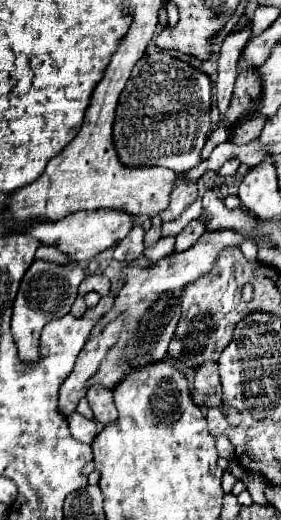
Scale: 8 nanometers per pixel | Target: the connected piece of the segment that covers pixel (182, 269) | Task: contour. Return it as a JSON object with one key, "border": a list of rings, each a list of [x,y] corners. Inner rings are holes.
{"border":[[[213,230],[205,232],[189,250],[173,252],[153,266],[123,266],[121,290],[113,308],[93,328],[93,334],[85,344],[85,350],[81,350],[73,372],[63,380],[59,388],[59,412],[63,416],[71,416],[91,384],[105,384],[107,388],[113,388],[117,378],[121,378],[129,366],[145,366],[145,362],[157,362],[165,358],[169,340],[181,316],[183,286],[207,274],[215,266],[221,250],[241,246],[241,242],[247,238],[251,240],[249,234],[241,234],[237,230]]]}

